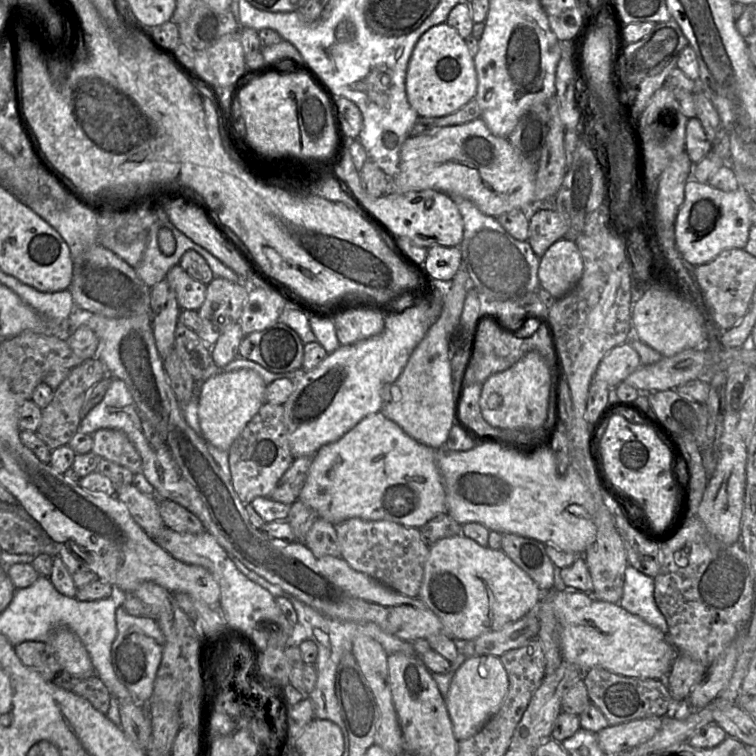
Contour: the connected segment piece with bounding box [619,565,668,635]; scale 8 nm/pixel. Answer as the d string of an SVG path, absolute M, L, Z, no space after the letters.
M628 565L619 604L628 612L668 635L666 619L655 603L654 588L654 578Z

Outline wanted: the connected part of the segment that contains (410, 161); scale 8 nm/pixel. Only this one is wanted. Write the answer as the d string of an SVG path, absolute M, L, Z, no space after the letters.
M481 118L465 124L438 128L434 131L423 132L419 135L409 136L401 146L400 160L397 175L390 179L390 190L396 193L418 192L423 190L435 190L448 194L450 197L461 197L472 202L483 214L497 218L512 210L527 210L535 200L536 167L525 160L510 144L507 138L498 137L490 132Z

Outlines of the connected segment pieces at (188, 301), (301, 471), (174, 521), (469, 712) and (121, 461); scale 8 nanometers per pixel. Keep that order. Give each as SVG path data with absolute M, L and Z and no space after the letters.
M179 264L167 273L165 279L175 292L181 310L198 311L201 308L207 285L190 277Z
M309 456L295 458L268 497L286 505L297 501L307 480L311 463L312 457Z
M159 500L159 513L164 525L179 533L200 534L205 532L199 518L170 500Z
M483 655L465 660L455 672L445 699L457 741L474 736L500 710L508 687L508 675L500 657Z
M100 429L92 435L92 438L92 452L99 457L129 469L134 475L142 473L141 456L124 432Z

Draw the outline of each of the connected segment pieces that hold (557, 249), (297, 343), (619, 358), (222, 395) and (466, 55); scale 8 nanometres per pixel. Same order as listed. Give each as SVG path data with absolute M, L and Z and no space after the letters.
M562 238L552 244L540 258L540 287L560 299L577 285L583 269L583 258L576 243Z
M282 322L245 335L238 357L253 361L273 373L300 371L304 344L298 334Z
M625 342L605 354L594 379L605 381L610 388L615 388L641 365L638 352Z
M251 369L221 372L199 383L197 415L202 437L207 443L229 451L241 431L265 404L267 385Z
M446 22L431 27L416 43L408 63L405 91L411 108L418 117L447 116L473 100L476 90L474 58L464 39Z

